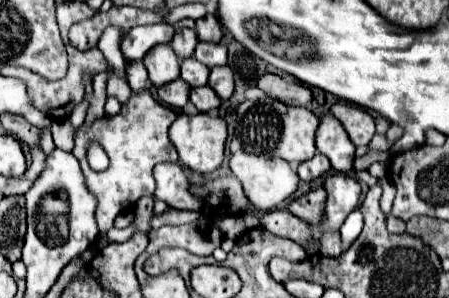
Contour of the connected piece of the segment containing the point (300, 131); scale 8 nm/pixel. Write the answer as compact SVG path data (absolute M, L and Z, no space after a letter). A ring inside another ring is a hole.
M263 96L257 102L245 100L243 104L237 106L235 114L237 114L235 134L243 144L243 150L251 154L277 156L287 162L305 162L305 160L311 160L317 152L315 130L319 126L319 118L307 108L285 106L279 100Z

